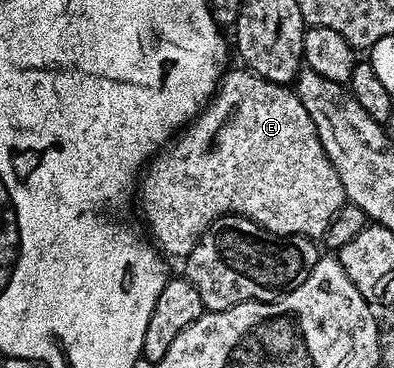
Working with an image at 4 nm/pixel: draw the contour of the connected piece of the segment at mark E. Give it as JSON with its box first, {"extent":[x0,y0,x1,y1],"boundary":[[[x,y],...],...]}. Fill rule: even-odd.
{"extent":[138,68,346,259],"boundary":[[[247,68],[239,69],[229,69],[225,73],[224,77],[220,79],[220,85],[216,93],[212,96],[212,101],[187,126],[181,129],[178,137],[171,145],[161,150],[155,158],[149,161],[142,177],[139,179],[138,198],[140,194],[140,210],[144,213],[145,220],[148,221],[149,231],[147,230],[147,233],[156,249],[169,259],[187,259],[188,253],[198,244],[204,229],[214,219],[221,218],[224,214],[240,214],[243,218],[254,220],[262,228],[266,228],[275,234],[303,234],[306,238],[320,240],[323,239],[326,228],[330,228],[336,213],[344,207],[346,199],[342,188],[342,180],[338,180],[338,172],[334,172],[334,164],[330,164],[330,160],[322,148],[322,140],[318,140],[314,120],[310,120],[306,108],[302,108],[302,100],[298,100],[295,89],[291,85],[283,86],[277,82],[259,78]]]}

